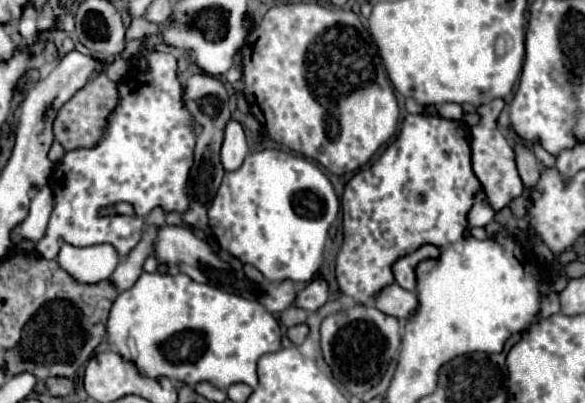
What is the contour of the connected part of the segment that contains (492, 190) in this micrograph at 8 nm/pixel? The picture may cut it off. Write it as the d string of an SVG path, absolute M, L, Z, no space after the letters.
M496 99L488 105L482 105L478 107L478 113L482 117L482 121L470 129L470 149L472 149L472 171L476 173L484 193L486 193L486 199L488 203L492 205L494 211L502 209L504 205L508 205L510 199L514 197L520 197L522 191L524 191L524 183L516 171L516 165L514 165L514 151L512 147L508 145L508 141L504 139L504 135L498 131L498 125L496 125L496 119L500 115L504 107L504 101L502 99Z

